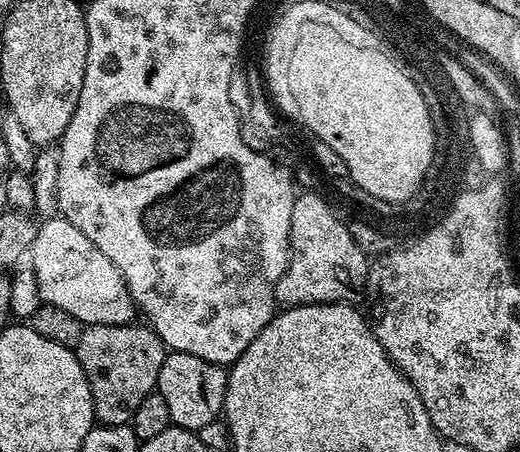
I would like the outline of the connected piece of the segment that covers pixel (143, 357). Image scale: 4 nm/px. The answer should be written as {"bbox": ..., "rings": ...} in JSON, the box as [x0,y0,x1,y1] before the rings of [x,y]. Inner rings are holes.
{"bbox":[76,323,168,427],"rings":[[[92,323],[83,326],[82,336],[76,348],[80,365],[84,369],[84,377],[88,377],[88,385],[94,402],[94,418],[99,424],[108,427],[125,427],[136,413],[140,401],[144,397],[155,394],[160,377],[160,365],[164,365],[168,348],[162,344],[162,338],[154,332],[153,327],[134,323],[121,323],[120,325],[100,325]]]}

